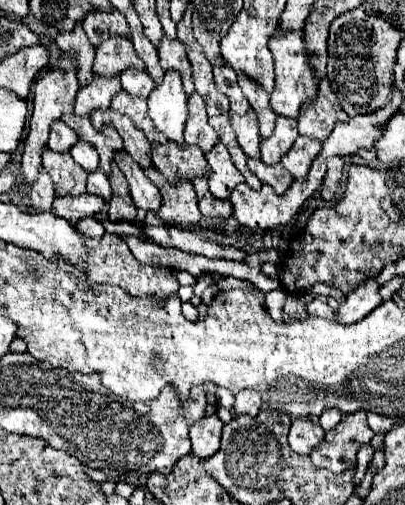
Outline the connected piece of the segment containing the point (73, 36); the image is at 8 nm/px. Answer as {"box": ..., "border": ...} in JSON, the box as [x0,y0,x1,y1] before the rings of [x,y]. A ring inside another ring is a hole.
{"box":[55,23,95,87],"border":[[[81,23],[75,25],[71,33],[59,33],[55,39],[55,45],[63,51],[63,55],[71,55],[77,61],[77,81],[79,87],[85,87],[93,81],[93,59],[95,59],[95,47],[87,41],[87,35],[81,27]]]}

